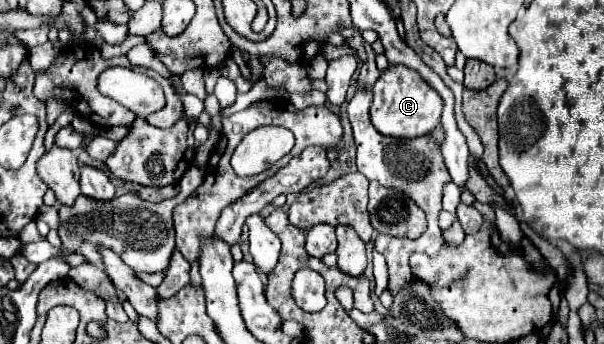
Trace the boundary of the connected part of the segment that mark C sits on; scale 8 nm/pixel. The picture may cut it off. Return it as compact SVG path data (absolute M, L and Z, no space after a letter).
M390 65L382 71L378 81L372 87L374 101L370 109L370 117L374 127L382 135L390 137L420 137L434 131L434 127L440 123L442 113L442 99L438 99L438 91L434 91L418 71L410 71L410 67L402 65Z

